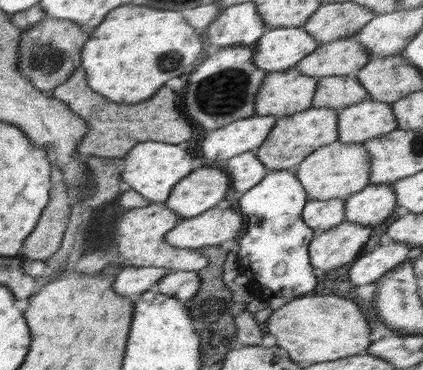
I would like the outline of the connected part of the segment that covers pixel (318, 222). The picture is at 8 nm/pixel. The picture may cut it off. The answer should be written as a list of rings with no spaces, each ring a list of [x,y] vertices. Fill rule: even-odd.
[[[345,199],[308,200],[302,210],[303,222],[316,233],[325,232],[344,221]]]

